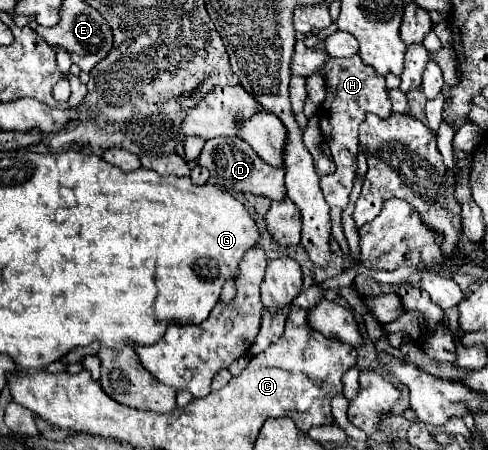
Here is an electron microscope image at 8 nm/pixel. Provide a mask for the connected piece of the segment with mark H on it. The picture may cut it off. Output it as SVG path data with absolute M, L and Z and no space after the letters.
M358 55L344 57L344 59L332 59L328 57L318 69L320 75L326 79L326 99L320 105L318 119L320 119L320 131L324 135L326 145L332 151L332 159L336 163L336 173L326 175L320 179L320 187L324 193L324 199L330 207L346 207L348 195L354 183L356 175L356 155L358 155L358 125L364 121L368 111L374 111L378 117L388 117L392 113L390 95L386 89L386 81L382 75L378 75L374 69L364 65Z

